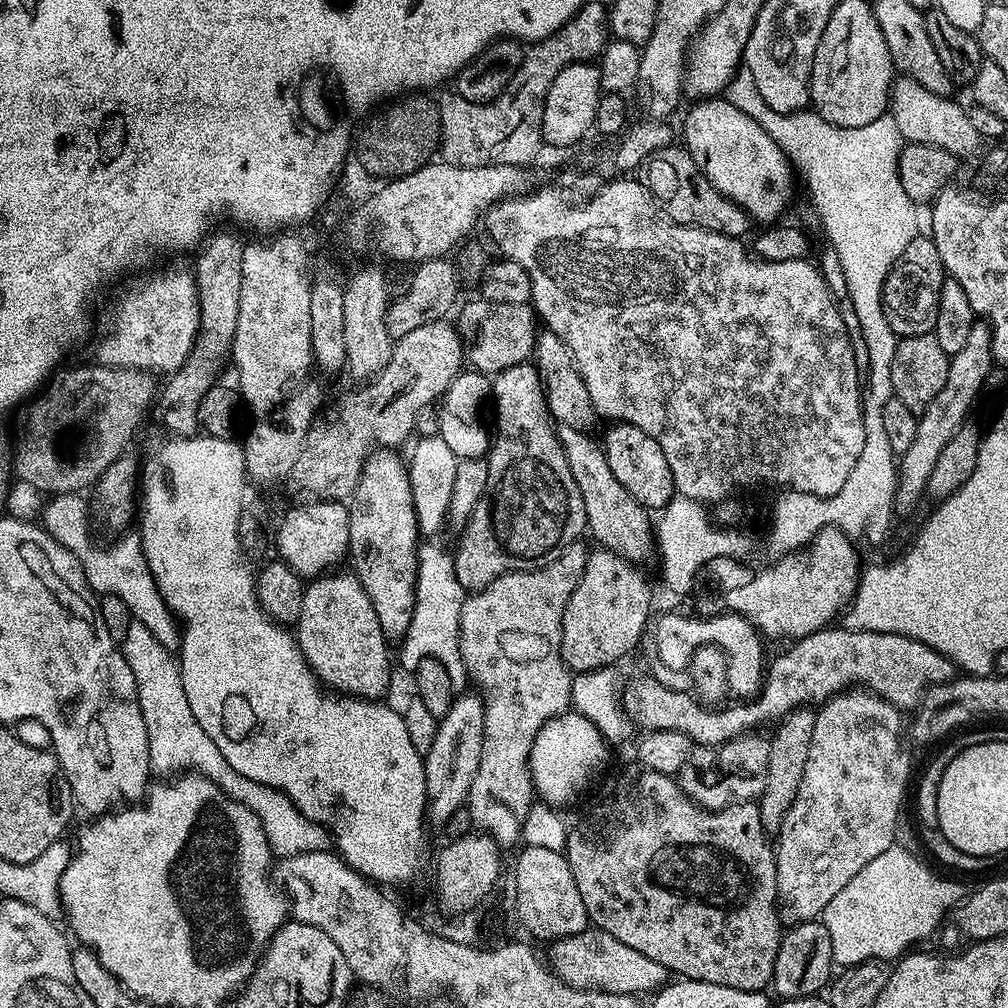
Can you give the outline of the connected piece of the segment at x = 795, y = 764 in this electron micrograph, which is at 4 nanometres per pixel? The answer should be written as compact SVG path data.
M811 707L795 708L777 723L775 727L777 729L773 736L770 736L766 785L757 801L763 828L770 834L779 833L785 815L797 796L798 786L801 785L803 771L810 754L810 741L813 737L815 721L816 712Z

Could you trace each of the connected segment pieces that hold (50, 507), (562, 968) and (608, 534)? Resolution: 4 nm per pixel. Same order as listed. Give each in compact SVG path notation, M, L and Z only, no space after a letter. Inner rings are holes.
M68 492L66 495L52 496L41 509L40 522L45 532L55 541L66 546L79 558L83 576L89 589L97 595L122 598L130 610L133 621L142 624L168 651L177 651L180 647L181 631L179 623L171 610L165 605L161 592L150 574L141 538L137 531L121 533L120 538L107 547L96 544L90 532L90 506L87 499L79 493Z
M589 926L573 936L553 940L550 948L552 948L552 956L550 955L552 971L575 988L590 988L598 992L630 996L641 994L640 992L655 993L670 980L666 966L654 962L654 958L646 958L646 954L638 954L638 950L618 942L614 934L606 934L595 926Z
M561 427L558 435L560 445L566 454L566 462L570 462L570 474L574 474L574 482L578 482L578 490L582 494L582 502L588 519L586 528L597 541L599 547L608 548L614 554L643 565L643 560L654 556L654 524L648 516L649 509L638 503L614 478L610 470L610 462L606 462L606 454L599 439L595 435L579 432L573 428Z

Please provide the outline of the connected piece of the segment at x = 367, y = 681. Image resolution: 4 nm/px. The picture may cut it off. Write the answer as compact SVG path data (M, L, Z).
M340 570L307 581L300 617L294 625L296 644L325 689L336 694L380 700L387 697L384 695L392 684L394 660L388 657L390 641L355 571L336 571Z

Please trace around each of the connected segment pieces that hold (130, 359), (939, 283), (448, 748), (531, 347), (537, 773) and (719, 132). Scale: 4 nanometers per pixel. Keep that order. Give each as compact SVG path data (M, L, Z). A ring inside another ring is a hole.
M164 268L161 272L156 272L153 276L148 276L145 280L140 280L137 284L132 284L120 296L120 301L116 304L116 309L112 312L112 321L108 324L108 329L104 332L104 337L96 344L95 359L101 364L118 366L119 368L142 368L153 374L171 374L179 371L182 365L188 361L188 355L196 345L196 336L200 332L200 290L196 287L196 277L191 271L184 268Z
M917 234L910 246L898 254L898 262L886 274L886 282L882 286L882 306L886 322L890 322L890 330L898 338L905 336L927 336L935 329L938 318L938 294L942 290L946 273L942 266L942 258L938 254L938 246L934 246L931 235Z
M457 695L450 710L440 720L438 734L434 734L434 746L423 753L426 770L426 794L428 795L427 819L443 826L454 810L465 807L474 774L478 774L478 762L482 762L484 741L484 701L479 695Z
M483 298L475 299L470 301L456 318L457 332L460 335L461 343L464 345L465 361L475 371L485 374L495 374L502 370L510 370L510 366L529 363L536 351L536 337L538 335L538 317L536 309L532 307L531 303L498 302L492 304Z
M569 710L538 730L534 746L530 750L528 765L532 775L532 787L535 795L545 804L561 806L572 804L580 796L580 791L592 780L592 775L608 760L609 741L581 712Z
M705 98L691 106L684 116L682 144L703 170L704 177L753 221L761 220L764 226L779 221L784 207L792 200L794 169L788 155L754 118L746 118L727 98Z

